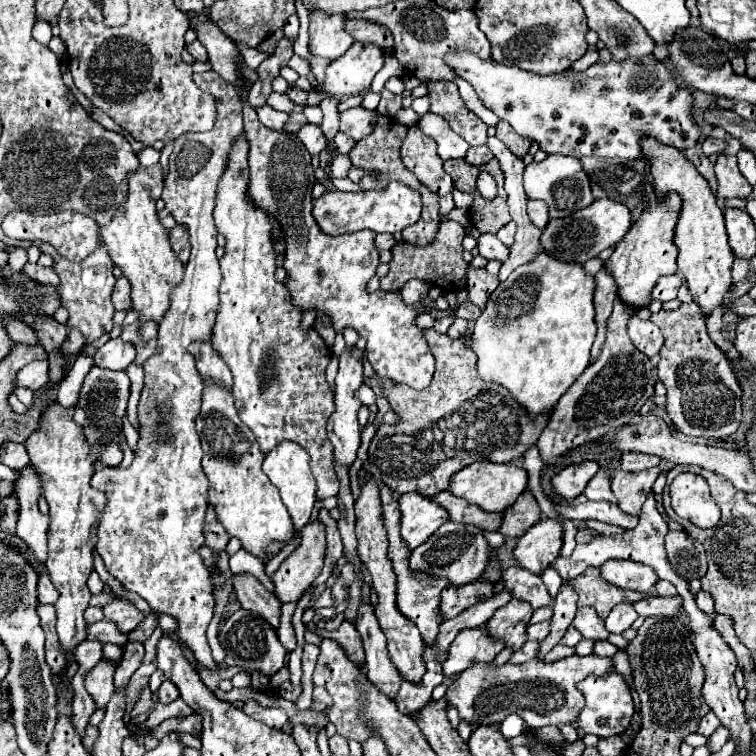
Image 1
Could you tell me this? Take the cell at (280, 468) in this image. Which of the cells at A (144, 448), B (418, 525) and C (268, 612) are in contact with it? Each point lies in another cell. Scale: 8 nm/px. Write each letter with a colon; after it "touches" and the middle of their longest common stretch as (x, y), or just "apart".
A: apart
B: apart
C: apart

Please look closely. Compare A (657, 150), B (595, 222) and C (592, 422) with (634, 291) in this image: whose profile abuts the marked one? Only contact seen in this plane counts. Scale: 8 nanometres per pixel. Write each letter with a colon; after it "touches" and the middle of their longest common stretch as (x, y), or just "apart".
A: touches (675, 225)
B: touches (623, 236)
C: touches (625, 301)

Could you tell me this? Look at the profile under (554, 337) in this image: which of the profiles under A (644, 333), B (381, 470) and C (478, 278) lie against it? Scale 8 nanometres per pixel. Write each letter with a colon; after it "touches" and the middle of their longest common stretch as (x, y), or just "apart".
A: apart
B: touches (503, 387)
C: touches (490, 295)

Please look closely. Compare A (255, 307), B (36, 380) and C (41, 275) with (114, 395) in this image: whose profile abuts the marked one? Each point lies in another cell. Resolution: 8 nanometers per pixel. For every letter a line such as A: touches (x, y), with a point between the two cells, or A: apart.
A: apart
B: apart
C: apart

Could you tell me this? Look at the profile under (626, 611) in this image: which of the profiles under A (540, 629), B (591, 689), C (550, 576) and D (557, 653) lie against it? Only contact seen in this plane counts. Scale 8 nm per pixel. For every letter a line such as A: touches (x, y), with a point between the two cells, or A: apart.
A: apart
B: apart
C: apart
D: apart

